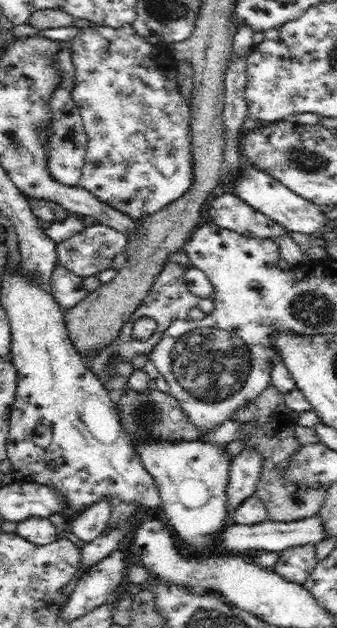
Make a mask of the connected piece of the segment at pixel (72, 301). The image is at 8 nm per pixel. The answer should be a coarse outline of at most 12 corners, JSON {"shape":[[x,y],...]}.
{"shape":[[58,260],[50,291],[63,308],[76,306],[89,293],[82,278]]}

